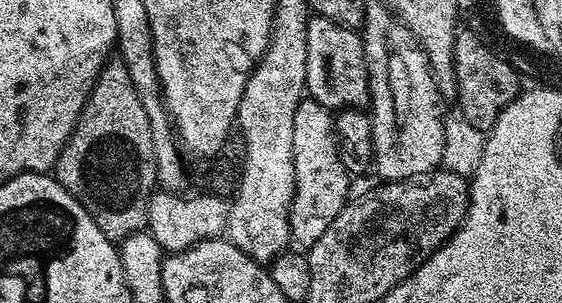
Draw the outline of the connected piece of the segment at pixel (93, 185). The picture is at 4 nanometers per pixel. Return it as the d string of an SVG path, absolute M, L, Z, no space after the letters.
M109 61L98 73L96 84L88 95L86 105L76 122L68 143L56 158L54 178L94 217L98 229L113 241L125 239L136 231L145 230L148 221L148 202L157 190L156 162L154 161L154 137L150 133L150 117L138 97L138 89L126 73L126 65L119 61Z

